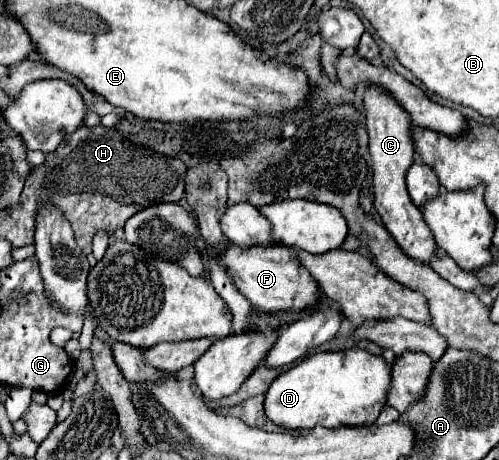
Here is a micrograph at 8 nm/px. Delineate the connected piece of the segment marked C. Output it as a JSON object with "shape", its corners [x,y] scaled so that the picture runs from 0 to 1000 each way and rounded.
{"shape":[[[733,189],[729,237],[749,367],[749,450],[778,507],[802,533],[802,541],[842,572],[862,572],[874,559],[878,533],[870,524],[866,502],[846,476],[846,459],[822,437],[822,424],[814,420],[814,372],[830,350],[830,315],[822,289],[826,263],[778,202],[754,189]]]}

